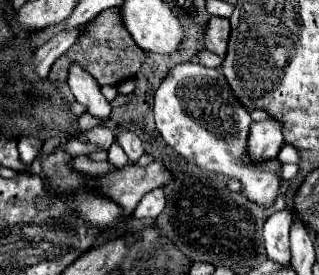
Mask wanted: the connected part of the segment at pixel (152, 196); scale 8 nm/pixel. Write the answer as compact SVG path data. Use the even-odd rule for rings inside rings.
M154 189L154 191L150 191L150 193L146 193L142 197L142 201L138 203L138 207L134 209L132 215L136 219L156 219L162 213L164 203L166 203L164 191L162 189Z

